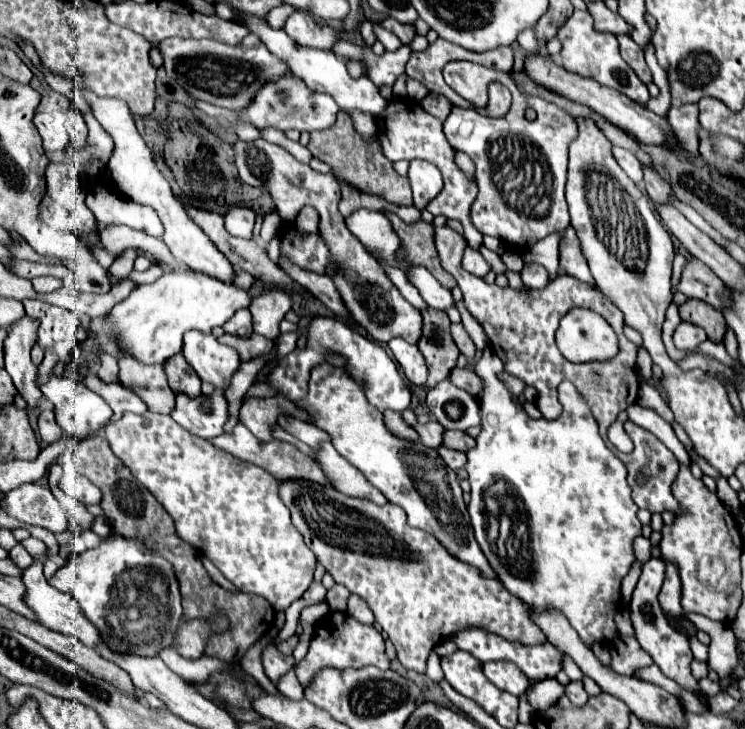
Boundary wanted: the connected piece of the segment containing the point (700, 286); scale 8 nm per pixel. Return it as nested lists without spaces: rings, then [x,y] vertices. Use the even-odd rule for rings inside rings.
[[[690,259],[686,263],[678,285],[684,295],[706,301],[718,311],[722,311],[722,287],[724,283],[698,259]]]

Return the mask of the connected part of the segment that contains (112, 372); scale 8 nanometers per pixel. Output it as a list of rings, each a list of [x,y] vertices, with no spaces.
[[[102,355],[102,367],[98,369],[98,377],[102,381],[108,381],[108,383],[116,383],[118,381],[118,363],[116,363],[114,357]]]

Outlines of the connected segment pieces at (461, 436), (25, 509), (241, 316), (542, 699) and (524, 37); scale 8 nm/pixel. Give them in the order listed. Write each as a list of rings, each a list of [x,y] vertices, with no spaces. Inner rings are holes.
[[[444,431],[444,447],[456,451],[470,451],[474,447],[474,439],[462,431]]]
[[[24,483],[4,495],[2,509],[24,525],[44,527],[52,533],[68,529],[68,517],[48,487]]]
[[[238,309],[226,323],[224,331],[238,335],[238,337],[248,337],[252,333],[252,315],[248,309]]]
[[[548,679],[534,685],[534,689],[528,693],[528,701],[538,711],[550,707],[562,695],[564,695],[564,685],[558,679]]]
[[[526,29],[521,31],[517,39],[519,45],[528,53],[536,53],[539,50],[541,42],[535,36],[535,30]]]

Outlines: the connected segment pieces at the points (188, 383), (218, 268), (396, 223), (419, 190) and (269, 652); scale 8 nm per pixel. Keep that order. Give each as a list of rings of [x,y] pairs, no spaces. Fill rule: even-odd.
[[[182,353],[174,355],[174,359],[168,359],[164,363],[164,371],[174,393],[184,391],[186,395],[200,395],[200,379],[198,375],[194,375],[194,369],[186,363]]]
[[[76,85],[78,93],[90,103],[90,109],[92,109],[92,115],[100,121],[100,125],[112,135],[114,139],[114,153],[108,161],[108,173],[112,177],[114,173],[114,183],[116,187],[126,193],[134,203],[140,203],[140,205],[150,205],[162,225],[164,225],[164,243],[170,247],[172,255],[186,263],[190,269],[198,271],[198,273],[204,273],[204,275],[210,275],[210,277],[216,277],[216,279],[222,279],[222,281],[228,281],[232,283],[234,281],[234,269],[232,269],[232,263],[226,259],[226,255],[222,255],[222,251],[216,249],[216,245],[204,235],[204,231],[186,215],[182,203],[174,197],[168,181],[160,175],[154,159],[152,159],[152,153],[150,149],[146,147],[144,139],[138,135],[136,131],[136,125],[134,125],[134,117],[130,115],[128,111],[128,105],[120,99],[102,99],[102,97],[96,97],[92,91],[84,89],[82,85]]]
[[[382,211],[386,219],[390,219],[390,225],[394,227],[394,233],[402,239],[402,255],[406,253],[406,259],[410,259],[410,267],[414,263],[426,267],[444,287],[456,287],[456,279],[442,271],[436,247],[434,247],[434,229],[426,221],[418,221],[414,225],[404,223],[396,213]]]
[[[412,161],[408,169],[410,187],[414,193],[414,207],[424,209],[430,199],[434,199],[443,188],[440,171],[426,161]]]
[[[268,643],[264,645],[262,649],[262,665],[264,665],[264,671],[266,675],[270,677],[272,683],[278,681],[278,677],[282,677],[290,667],[292,667],[294,659],[288,657],[288,655],[282,655],[274,643]]]

